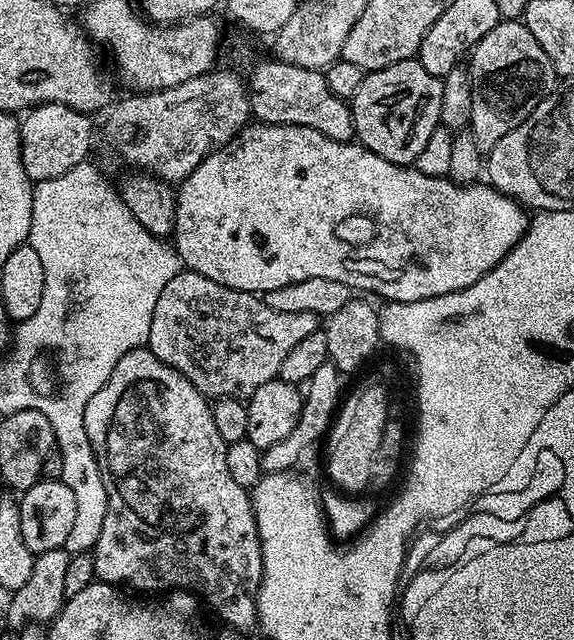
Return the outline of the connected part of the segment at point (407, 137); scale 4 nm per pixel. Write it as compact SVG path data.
M419 59L403 60L365 75L362 86L352 95L352 130L361 149L391 164L415 165L430 134L440 127L442 79L428 73Z

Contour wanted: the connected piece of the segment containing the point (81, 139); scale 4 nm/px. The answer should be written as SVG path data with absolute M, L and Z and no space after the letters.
M40 104L23 113L20 120L20 149L22 150L22 166L26 166L28 179L35 182L58 178L58 174L66 174L70 166L78 166L89 159L88 151L92 148L92 120L86 112L79 112L65 104Z

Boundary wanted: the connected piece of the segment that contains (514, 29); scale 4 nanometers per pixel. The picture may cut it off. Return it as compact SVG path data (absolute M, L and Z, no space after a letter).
M501 20L496 24L494 30L490 30L490 34L486 34L486 38L479 40L472 48L466 60L466 67L472 87L470 131L474 134L474 142L478 142L478 150L485 154L494 146L498 146L500 139L505 134L510 134L510 130L522 126L522 122L526 122L526 118L534 114L534 106L551 96L558 84L554 66L550 66L550 58L546 58L542 46L538 46L537 40L534 39L534 34L530 34L530 30L520 20Z

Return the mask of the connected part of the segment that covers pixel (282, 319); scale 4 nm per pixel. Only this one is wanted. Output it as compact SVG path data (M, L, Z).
M181 270L170 282L166 282L162 295L154 306L154 319L150 321L150 338L146 345L166 366L178 370L198 389L205 398L234 398L247 401L258 390L258 386L277 379L280 367L291 350L301 338L321 331L321 317L314 314L282 314L270 310L266 302L250 292L239 292L210 282L197 272Z

